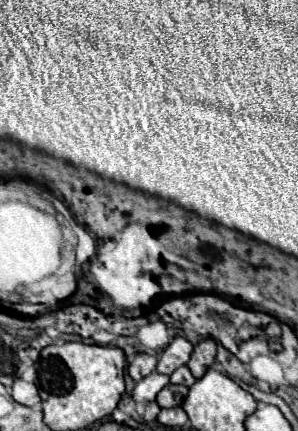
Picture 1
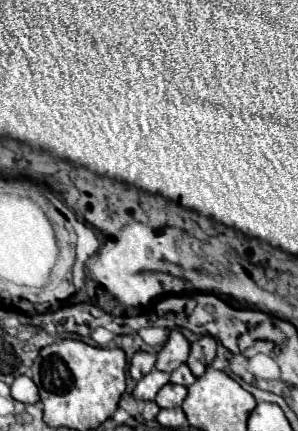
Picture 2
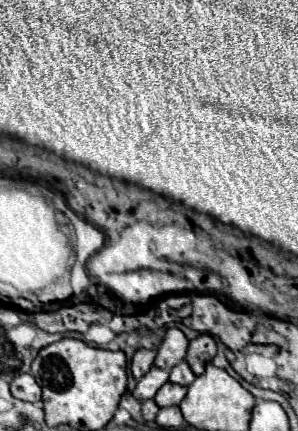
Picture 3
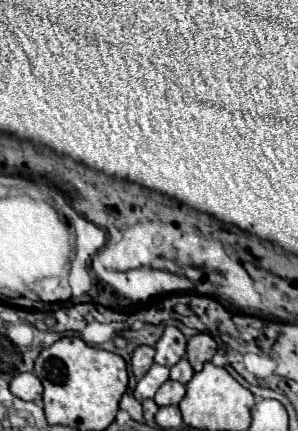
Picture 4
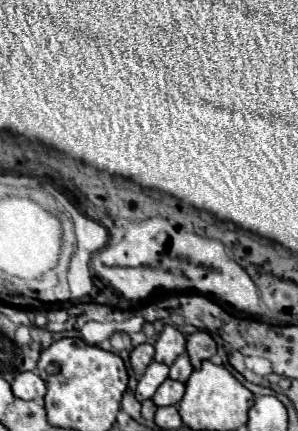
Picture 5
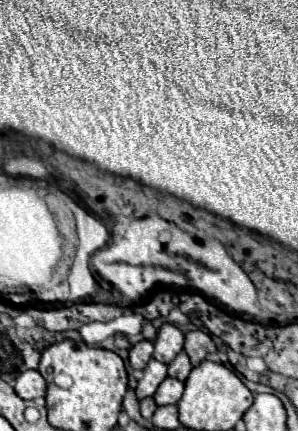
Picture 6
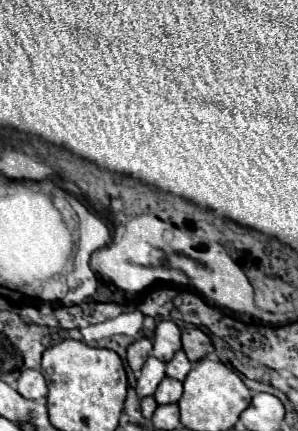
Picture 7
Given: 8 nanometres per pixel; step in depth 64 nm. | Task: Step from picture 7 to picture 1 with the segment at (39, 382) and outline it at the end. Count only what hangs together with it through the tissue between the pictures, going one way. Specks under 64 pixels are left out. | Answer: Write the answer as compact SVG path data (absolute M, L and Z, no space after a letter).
M16 380L14 386L12 386L12 398L18 402L18 404L24 404L24 406L36 406L40 404L40 396L38 396L38 388L30 382L24 382L24 380Z

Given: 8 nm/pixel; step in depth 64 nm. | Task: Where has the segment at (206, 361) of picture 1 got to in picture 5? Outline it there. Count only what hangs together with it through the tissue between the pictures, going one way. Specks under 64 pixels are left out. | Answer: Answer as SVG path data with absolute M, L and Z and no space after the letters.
M196 332L188 336L186 352L190 356L190 362L194 368L200 368L204 360L210 360L216 354L216 342L208 332Z

